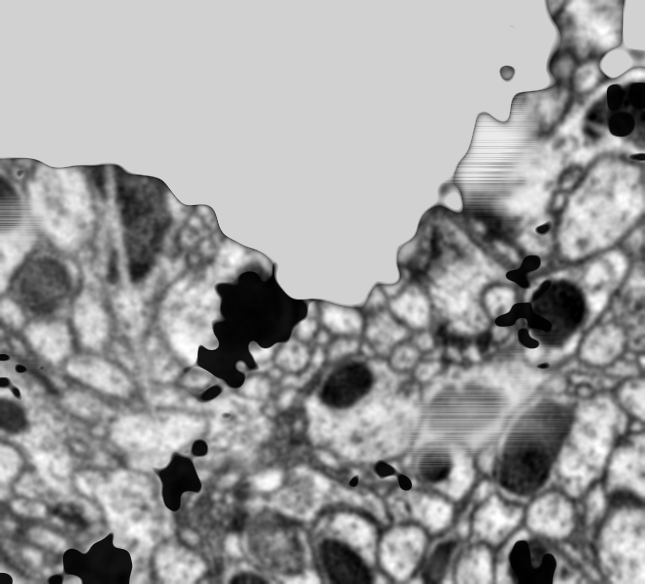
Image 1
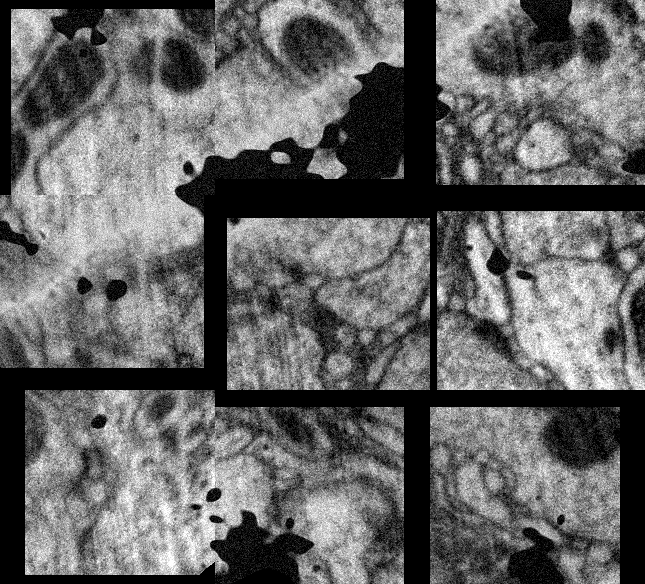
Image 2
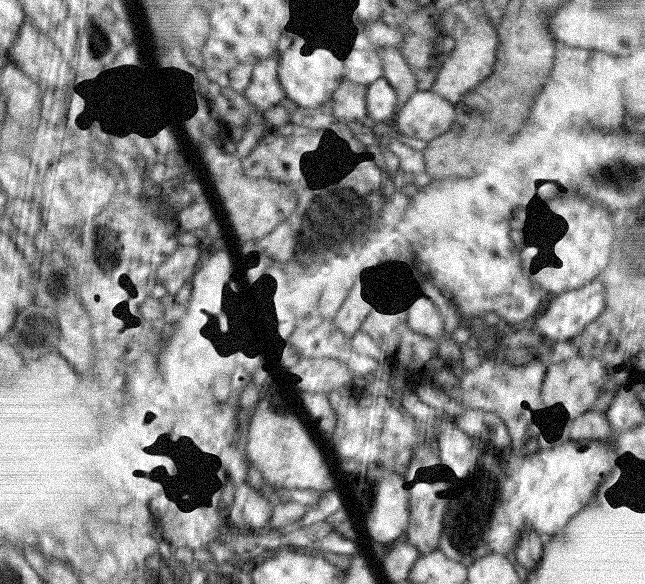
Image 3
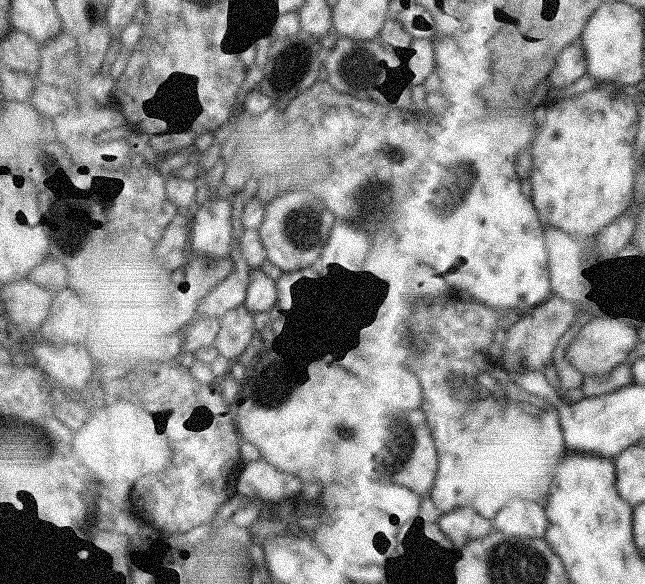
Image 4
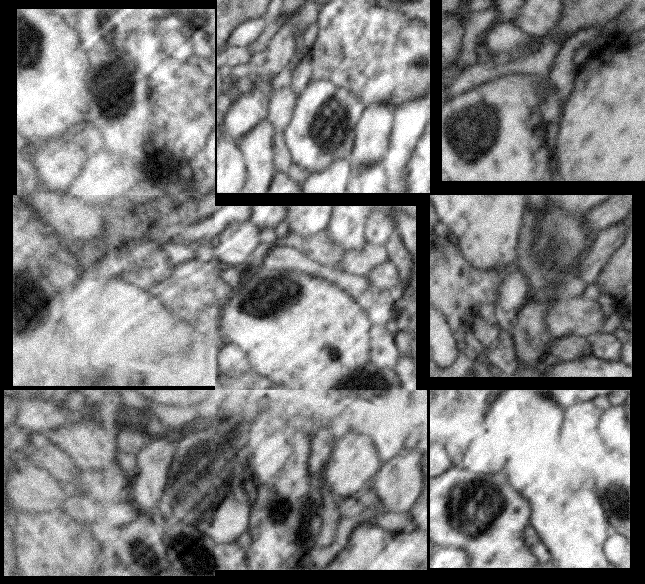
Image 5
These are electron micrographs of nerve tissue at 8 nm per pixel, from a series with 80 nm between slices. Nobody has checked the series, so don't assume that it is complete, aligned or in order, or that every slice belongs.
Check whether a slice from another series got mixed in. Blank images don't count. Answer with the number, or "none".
2

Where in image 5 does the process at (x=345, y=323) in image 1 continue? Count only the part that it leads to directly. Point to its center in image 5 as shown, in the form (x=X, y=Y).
(x=310, y=210)

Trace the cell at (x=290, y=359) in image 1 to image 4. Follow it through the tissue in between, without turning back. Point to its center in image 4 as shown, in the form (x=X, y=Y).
(x=237, y=331)

